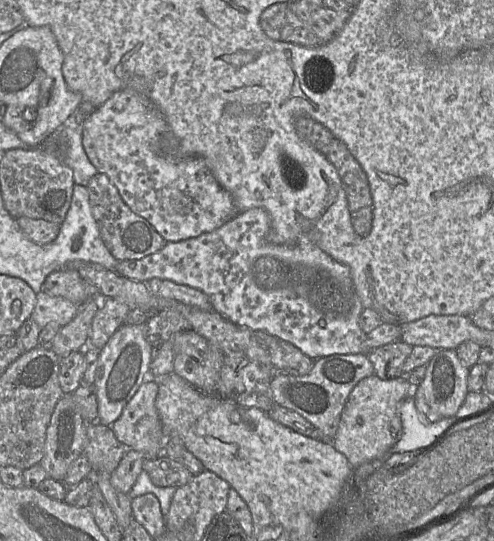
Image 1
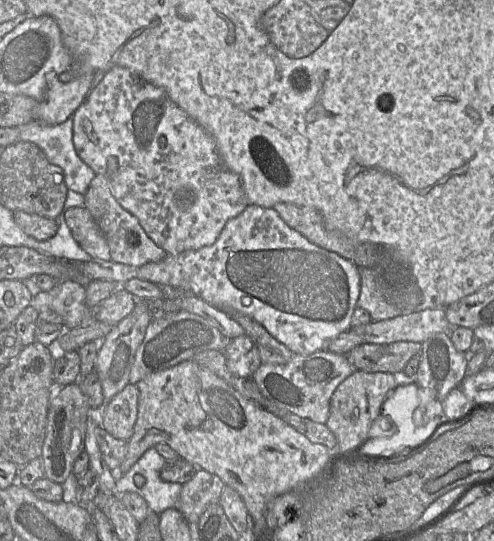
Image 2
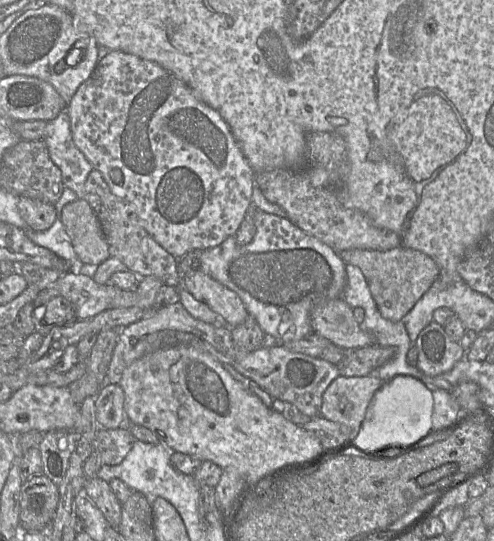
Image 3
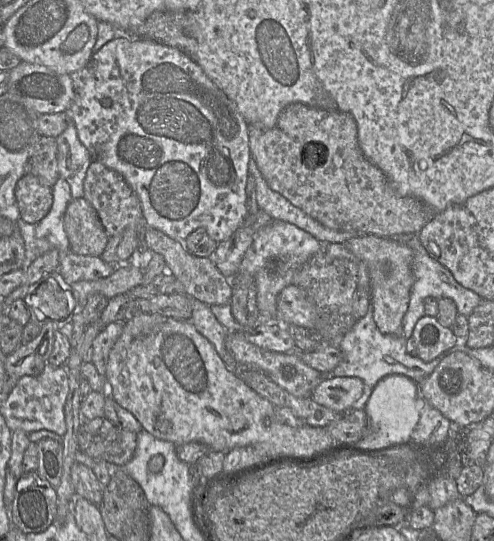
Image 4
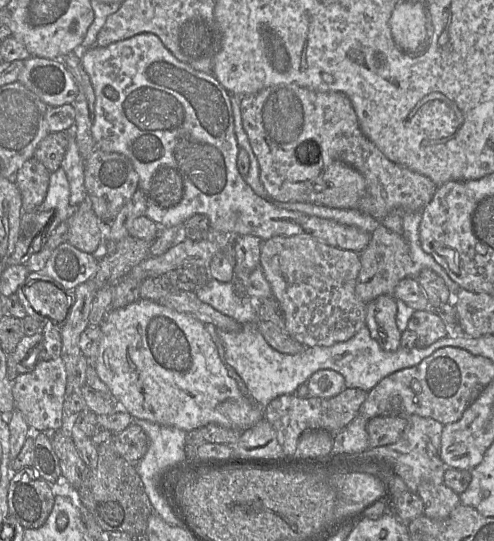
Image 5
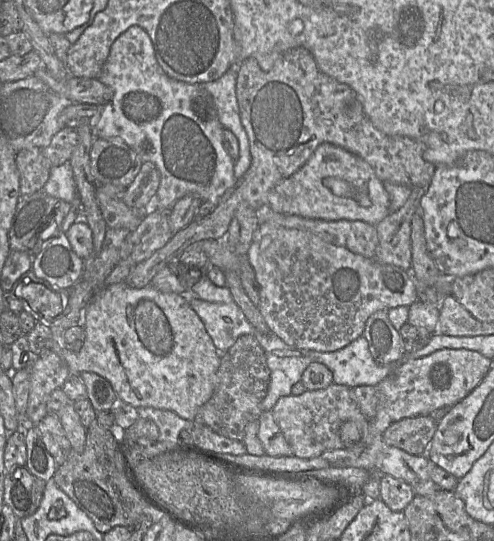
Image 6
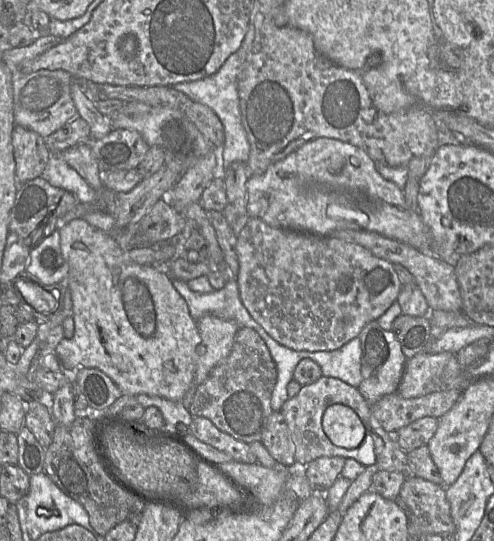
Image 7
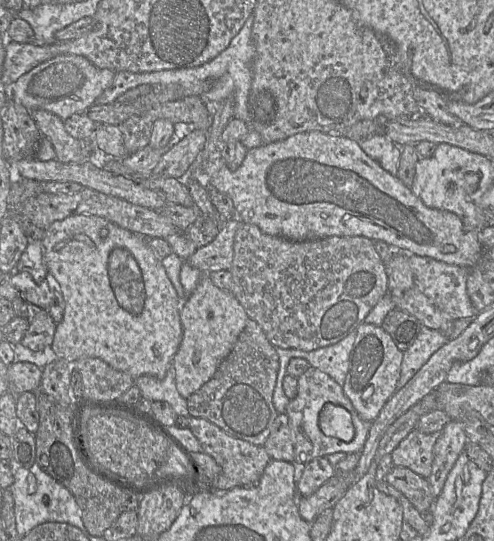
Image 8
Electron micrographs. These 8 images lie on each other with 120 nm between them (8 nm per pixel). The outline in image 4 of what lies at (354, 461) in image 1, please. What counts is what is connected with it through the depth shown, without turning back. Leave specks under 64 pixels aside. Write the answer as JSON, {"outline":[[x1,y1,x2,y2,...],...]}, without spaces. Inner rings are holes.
{"outline":[[326,376,315,388,312,399,339,413,352,409,365,409,363,395,365,385,357,377]]}

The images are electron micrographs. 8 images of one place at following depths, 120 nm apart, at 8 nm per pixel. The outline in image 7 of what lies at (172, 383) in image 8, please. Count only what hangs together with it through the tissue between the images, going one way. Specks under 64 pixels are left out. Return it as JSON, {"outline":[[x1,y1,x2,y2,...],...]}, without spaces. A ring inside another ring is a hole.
{"outline":[[138,394,135,396,138,403,145,409,150,406,157,407,164,418,164,429,162,435,165,437,172,437,176,435,176,425,183,423,190,426,192,422,192,415,181,401,171,401,157,396,149,396,146,394]]}

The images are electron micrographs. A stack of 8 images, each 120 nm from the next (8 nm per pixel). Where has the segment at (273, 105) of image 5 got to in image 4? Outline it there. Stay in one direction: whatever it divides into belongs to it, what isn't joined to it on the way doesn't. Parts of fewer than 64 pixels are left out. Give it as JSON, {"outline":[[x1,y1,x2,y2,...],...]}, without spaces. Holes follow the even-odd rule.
{"outline":[[293,103,282,110,278,117,277,123,273,128,260,129,248,125,248,135,251,157,254,159,257,168,259,169,270,189,283,196,292,205,299,208,304,213,327,228,338,231,357,232,364,235,399,238,399,240,401,240,401,237,404,237,407,234,418,235,430,217,430,209,421,200,412,196,399,194,391,185,383,171,365,157,358,142,358,130,356,122,354,118,348,113,314,108,301,103]]}

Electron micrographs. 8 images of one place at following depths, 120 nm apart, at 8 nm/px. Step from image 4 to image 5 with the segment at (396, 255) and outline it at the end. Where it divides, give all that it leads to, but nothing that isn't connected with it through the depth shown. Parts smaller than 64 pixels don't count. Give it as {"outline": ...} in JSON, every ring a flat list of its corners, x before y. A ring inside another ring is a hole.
{"outline":[[385,294,367,304,366,323,371,337,387,352,400,348,401,332,396,323,397,300]]}

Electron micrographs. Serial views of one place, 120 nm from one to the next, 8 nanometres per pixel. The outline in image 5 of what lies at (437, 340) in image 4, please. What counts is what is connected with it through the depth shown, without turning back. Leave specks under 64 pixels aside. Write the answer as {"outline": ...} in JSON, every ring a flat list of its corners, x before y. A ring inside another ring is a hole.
{"outline":[[429,310,415,311,408,322,407,329,417,336,416,348,426,348,437,340,449,336,444,321]]}

